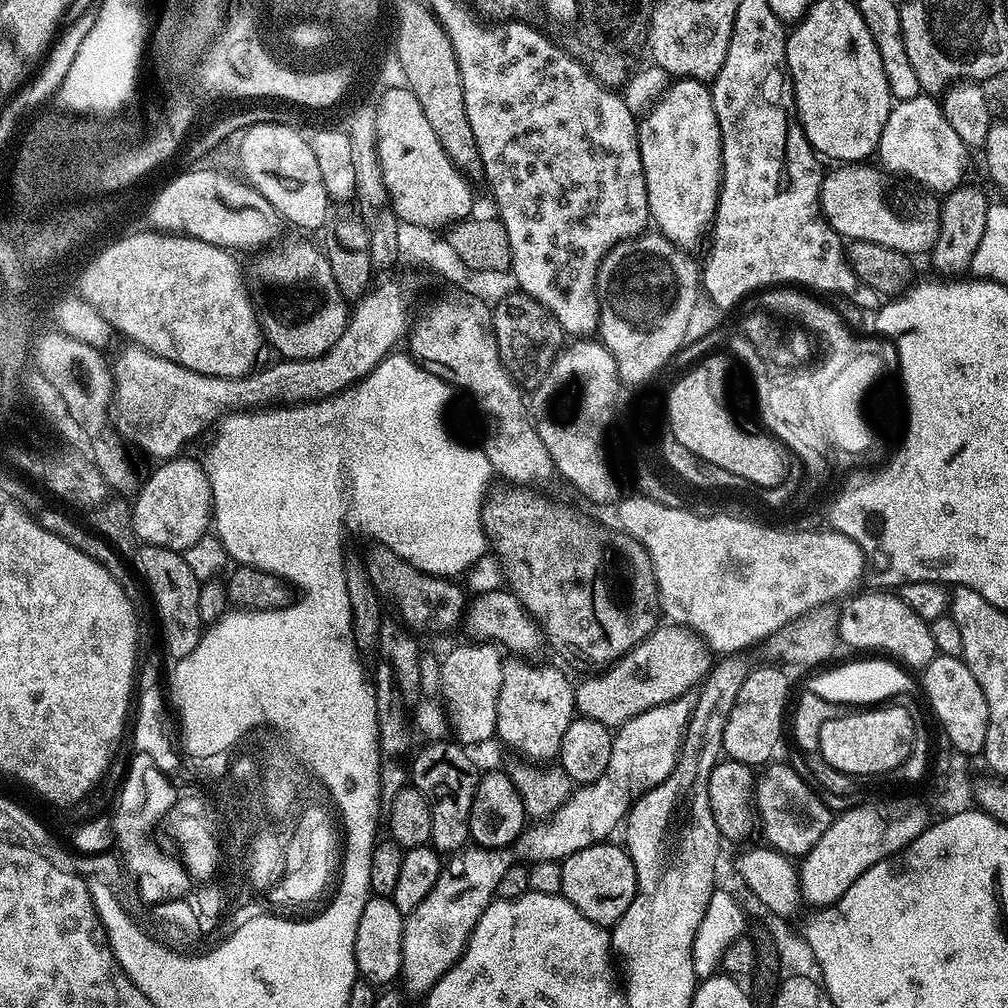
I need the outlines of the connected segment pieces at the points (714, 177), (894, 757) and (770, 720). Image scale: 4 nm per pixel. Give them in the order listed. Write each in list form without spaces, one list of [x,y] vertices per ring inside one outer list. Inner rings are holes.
[[[677,79],[669,83],[664,97],[654,105],[652,111],[639,121],[640,153],[642,170],[646,178],[648,215],[653,225],[657,224],[659,235],[685,250],[705,239],[716,219],[716,203],[720,200],[722,161],[720,158],[720,127],[714,114],[712,89],[702,80]]]
[[[872,706],[867,710],[854,710],[846,718],[834,718],[834,722],[826,722],[826,726],[822,726],[822,734],[820,735],[819,755],[824,755],[824,760],[836,772],[845,772],[848,776],[876,776],[879,772],[895,773],[900,767],[900,763],[905,760],[912,749],[912,739],[916,731],[914,730],[914,716],[904,708],[888,708],[892,706]]]
[[[753,667],[742,682],[742,690],[738,690],[734,710],[730,710],[724,731],[722,752],[727,759],[737,760],[749,766],[764,766],[775,757],[772,755],[776,752],[780,731],[783,728],[785,731],[786,709],[790,704],[788,680],[779,672],[781,669],[776,668]]]

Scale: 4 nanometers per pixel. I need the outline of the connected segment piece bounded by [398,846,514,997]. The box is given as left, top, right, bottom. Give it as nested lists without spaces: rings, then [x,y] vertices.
[[[468,846],[455,853],[452,860],[443,865],[438,882],[434,882],[434,890],[418,902],[413,912],[407,913],[404,918],[404,933],[402,934],[402,966],[400,967],[399,983],[404,983],[403,991],[412,996],[423,997],[438,981],[440,981],[454,965],[460,961],[461,954],[468,944],[474,926],[478,926],[478,918],[482,918],[484,911],[492,905],[496,896],[496,887],[506,874],[506,870],[514,863],[511,851],[502,848],[482,848]]]

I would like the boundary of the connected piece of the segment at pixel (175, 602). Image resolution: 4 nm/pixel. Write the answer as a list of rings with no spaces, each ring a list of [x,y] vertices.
[[[141,543],[136,552],[135,571],[146,585],[151,603],[156,603],[156,616],[160,619],[160,632],[164,635],[164,648],[173,661],[186,658],[198,646],[206,625],[198,614],[198,594],[202,581],[194,576],[181,553],[160,545]]]

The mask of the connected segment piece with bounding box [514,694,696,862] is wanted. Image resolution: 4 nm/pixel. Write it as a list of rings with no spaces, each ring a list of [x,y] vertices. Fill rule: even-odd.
[[[695,695],[679,696],[671,704],[659,704],[634,718],[630,718],[621,728],[615,729],[612,737],[612,753],[610,766],[606,766],[606,774],[592,784],[579,785],[569,796],[568,801],[551,816],[532,822],[525,827],[516,840],[514,851],[515,859],[520,862],[535,862],[538,860],[555,860],[563,862],[567,856],[582,850],[591,844],[598,844],[609,839],[612,831],[621,827],[627,817],[629,808],[639,796],[658,786],[676,768],[676,757],[680,750],[680,742],[684,730],[688,726],[688,719],[692,708],[696,705]]]

